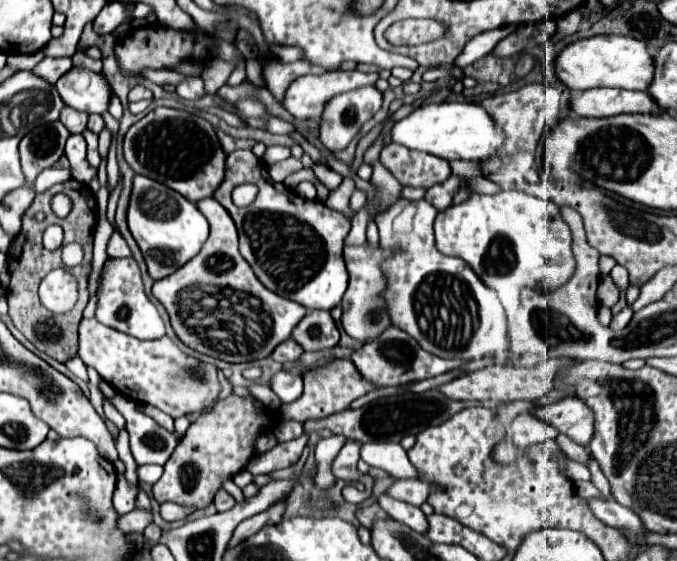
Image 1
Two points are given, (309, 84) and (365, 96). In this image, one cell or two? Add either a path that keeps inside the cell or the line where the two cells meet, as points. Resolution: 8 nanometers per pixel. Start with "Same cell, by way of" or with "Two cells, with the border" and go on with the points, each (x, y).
Two cells, with the border (318, 125), (321, 123), (324, 105), (332, 97), (349, 90), (352, 91), (352, 89), (359, 89), (364, 87), (364, 85), (374, 85)

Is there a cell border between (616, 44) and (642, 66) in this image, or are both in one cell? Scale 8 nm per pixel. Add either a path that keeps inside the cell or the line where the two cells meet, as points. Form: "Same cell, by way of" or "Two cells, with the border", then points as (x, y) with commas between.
Same cell, by way of (626, 57)

